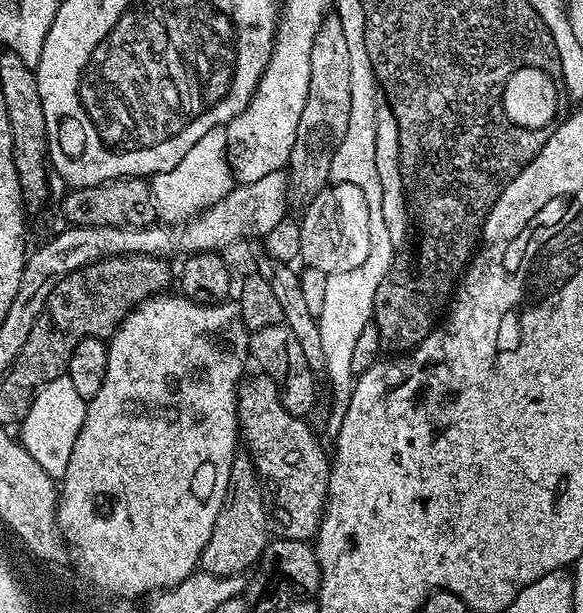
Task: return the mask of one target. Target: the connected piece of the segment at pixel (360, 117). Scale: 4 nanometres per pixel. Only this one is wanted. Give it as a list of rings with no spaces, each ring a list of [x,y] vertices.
[[[345,20],[342,24],[342,32],[346,32],[346,49],[350,51],[350,124],[346,124],[346,132],[342,144],[334,152],[334,160],[330,160],[330,179],[332,182],[345,182],[354,184],[354,188],[362,188],[362,192],[368,201],[370,208],[370,252],[358,268],[350,272],[338,272],[337,274],[328,275],[326,280],[326,300],[322,307],[322,312],[318,315],[320,331],[322,332],[322,352],[326,355],[324,361],[325,373],[328,374],[328,382],[334,388],[337,407],[347,406],[352,388],[354,385],[354,375],[350,368],[352,353],[354,352],[354,343],[357,342],[362,328],[366,328],[372,322],[372,309],[374,308],[374,296],[378,292],[378,284],[393,269],[392,266],[392,242],[394,235],[386,229],[386,220],[382,220],[382,184],[378,184],[378,168],[374,168],[374,139],[378,133],[378,120],[376,119],[376,90],[378,94],[378,83],[376,73],[370,64],[370,56],[366,52],[366,24],[363,20]]]

